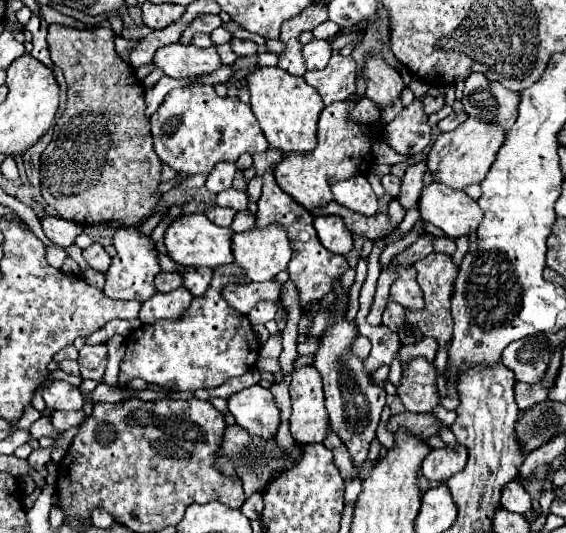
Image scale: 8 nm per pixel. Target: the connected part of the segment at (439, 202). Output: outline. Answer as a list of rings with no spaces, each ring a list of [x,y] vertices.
[[[432,182],[422,190],[420,216],[450,238],[474,234],[482,222],[482,210],[466,192]]]

